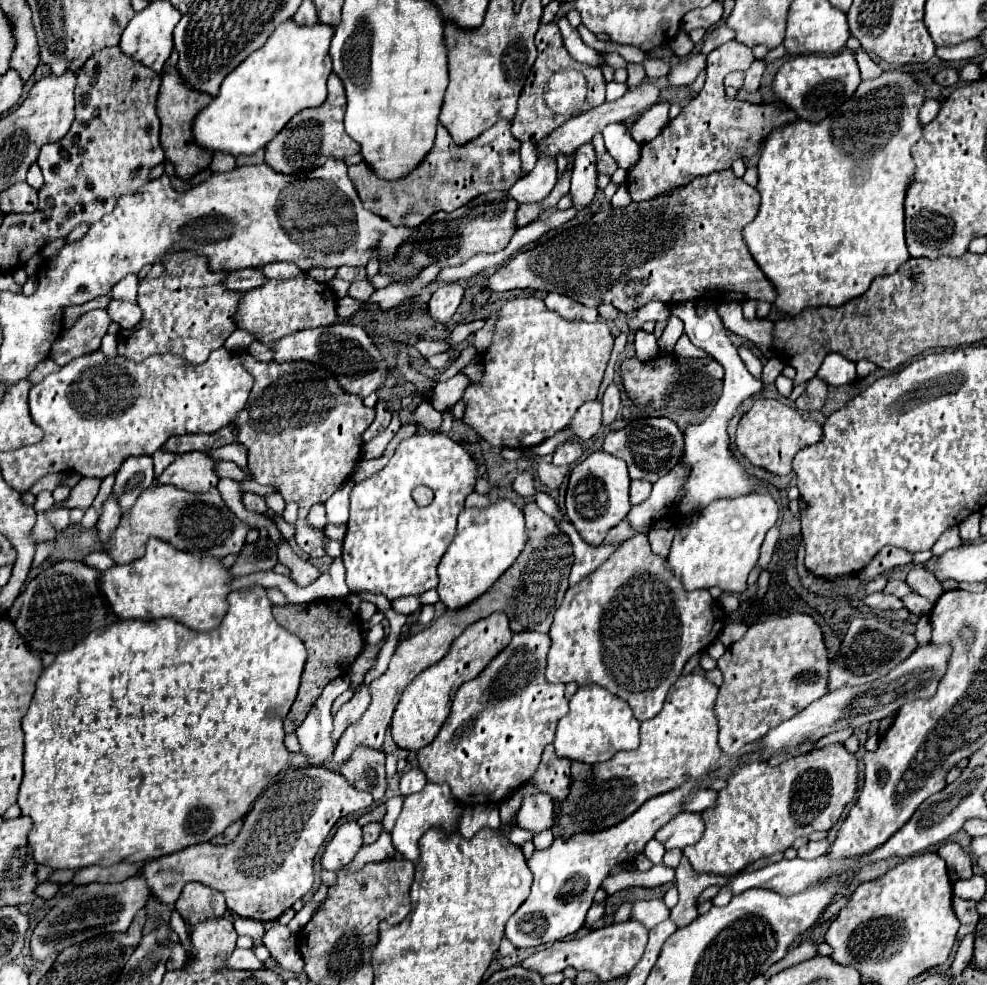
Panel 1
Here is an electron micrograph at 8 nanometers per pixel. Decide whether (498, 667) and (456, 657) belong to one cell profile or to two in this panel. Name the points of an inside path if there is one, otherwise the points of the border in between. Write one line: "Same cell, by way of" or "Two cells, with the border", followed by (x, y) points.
Two cells, with the border (437, 735), (450, 714), (452, 699), (459, 686), (476, 678), (489, 665), (489, 662), (511, 642), (514, 634)

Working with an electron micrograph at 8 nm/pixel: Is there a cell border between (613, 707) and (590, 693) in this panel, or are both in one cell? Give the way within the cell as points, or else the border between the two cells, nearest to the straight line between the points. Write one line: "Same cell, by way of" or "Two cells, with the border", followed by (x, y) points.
Same cell, by way of (601, 702)

